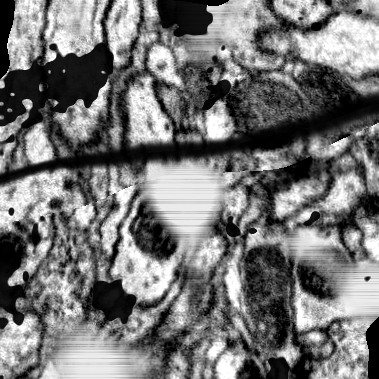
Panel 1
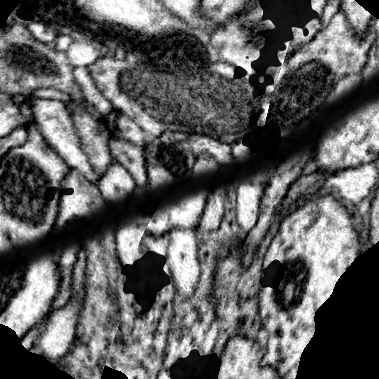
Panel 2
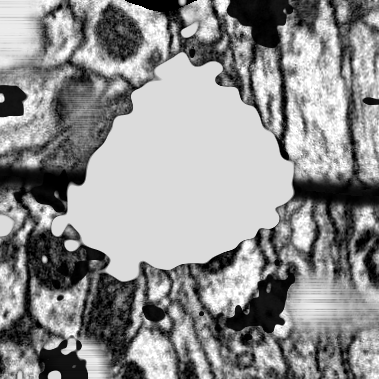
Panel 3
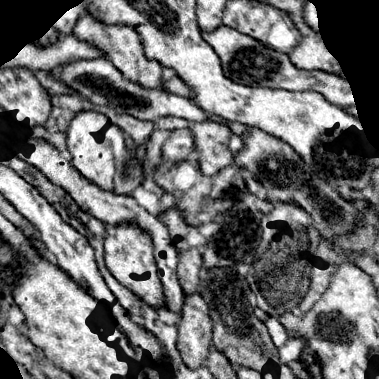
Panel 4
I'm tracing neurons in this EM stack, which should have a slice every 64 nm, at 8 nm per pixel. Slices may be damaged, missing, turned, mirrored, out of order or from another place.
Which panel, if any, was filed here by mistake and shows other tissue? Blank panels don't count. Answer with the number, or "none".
none

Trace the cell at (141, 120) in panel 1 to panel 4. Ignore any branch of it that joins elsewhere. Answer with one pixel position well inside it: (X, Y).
(127, 258)

